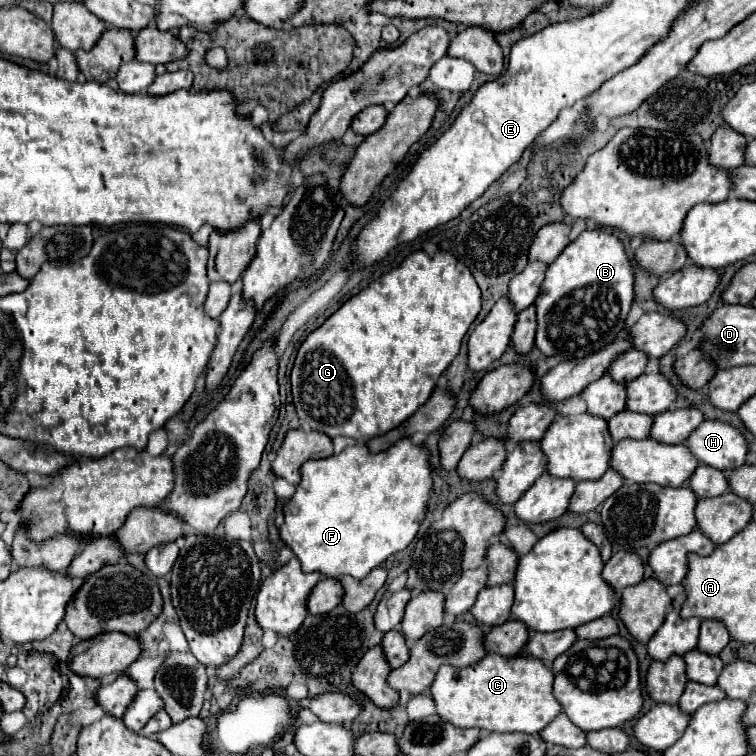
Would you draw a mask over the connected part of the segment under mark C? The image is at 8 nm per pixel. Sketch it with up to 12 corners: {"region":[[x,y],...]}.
{"region":[[528,654],[442,666],[430,686],[458,728],[540,732],[562,708]]}

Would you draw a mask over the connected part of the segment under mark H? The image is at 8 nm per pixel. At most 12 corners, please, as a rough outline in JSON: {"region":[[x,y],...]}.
{"region":[[704,420],[686,440],[718,470],[746,462],[748,442],[722,420]]}

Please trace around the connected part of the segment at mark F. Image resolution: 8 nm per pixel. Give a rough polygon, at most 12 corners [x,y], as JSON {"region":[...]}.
{"region":[[430,452],[308,460],[280,538],[362,580],[416,538]]}

